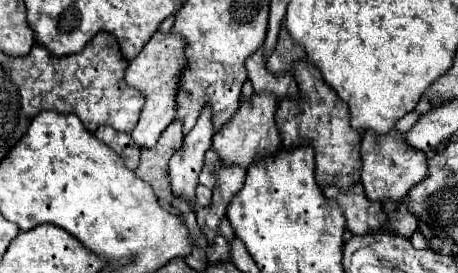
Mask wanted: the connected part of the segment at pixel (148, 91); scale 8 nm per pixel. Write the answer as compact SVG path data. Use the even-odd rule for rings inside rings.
M155 32L151 40L145 44L141 54L129 62L127 72L125 72L125 82L127 86L139 90L145 98L145 106L141 110L141 118L131 132L131 138L139 148L153 148L161 136L161 132L173 122L175 116L175 92L179 84L179 72L183 70L185 56L183 56L185 42L177 34L161 34Z

